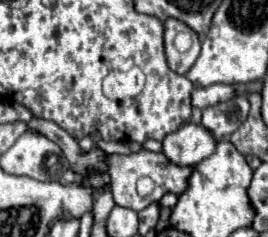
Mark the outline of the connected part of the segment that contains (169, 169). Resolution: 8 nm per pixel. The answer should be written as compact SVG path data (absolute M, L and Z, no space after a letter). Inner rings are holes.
M138 150L134 154L106 154L104 156L104 162L108 166L108 174L110 174L110 180L112 180L112 192L114 192L114 202L118 206L124 206L124 208L130 208L134 212L140 212L142 208L146 208L148 204L156 202L162 198L162 194L166 192L174 192L174 194L182 194L184 188L186 188L186 180L192 172L192 168L180 168L172 162L168 162L162 154L156 154L156 152L148 152L148 150ZM142 176L148 176L154 180L154 190L148 194L148 196L140 196L136 192L136 182L138 178Z

